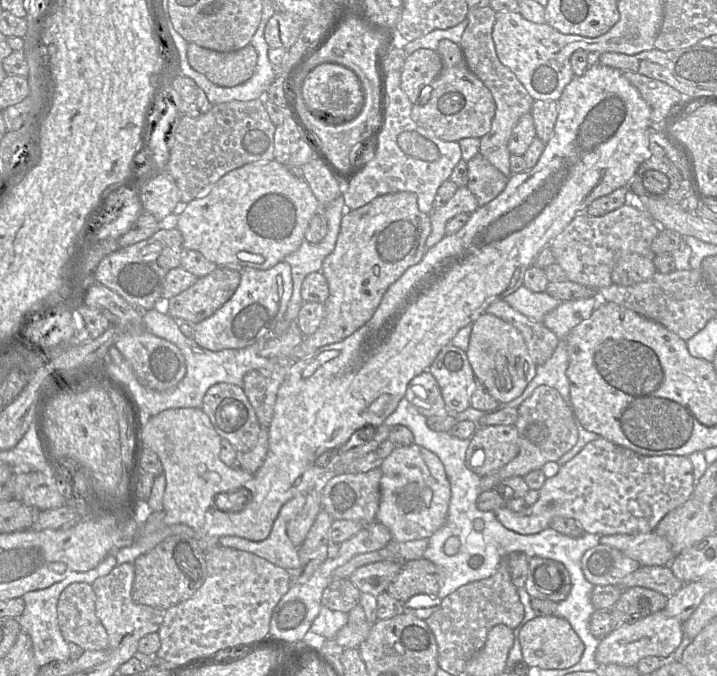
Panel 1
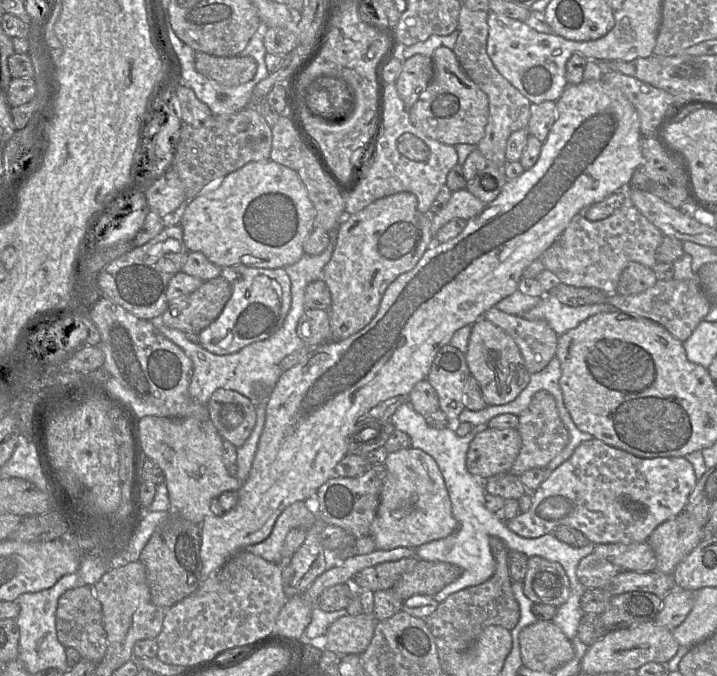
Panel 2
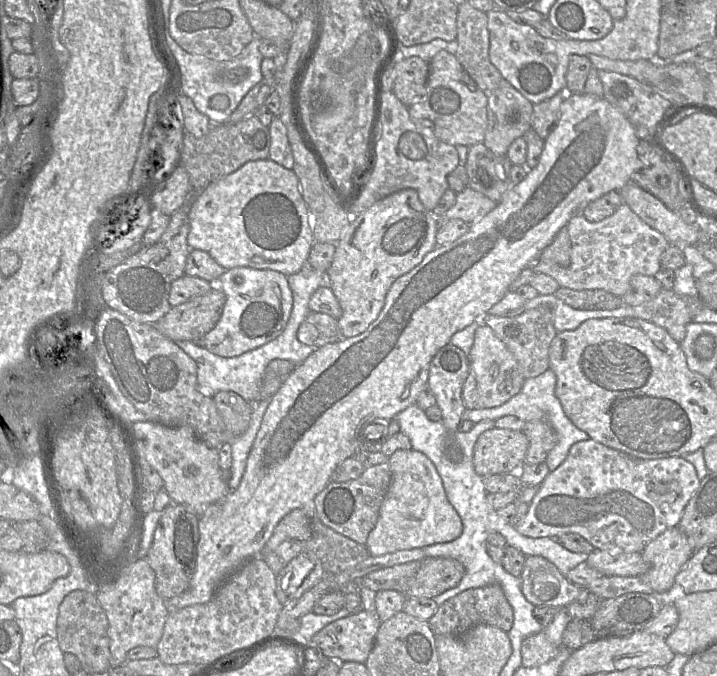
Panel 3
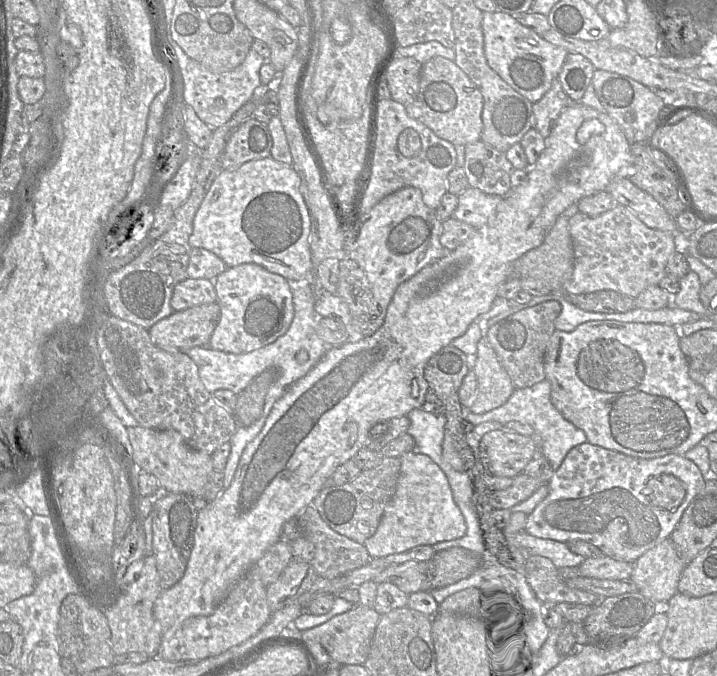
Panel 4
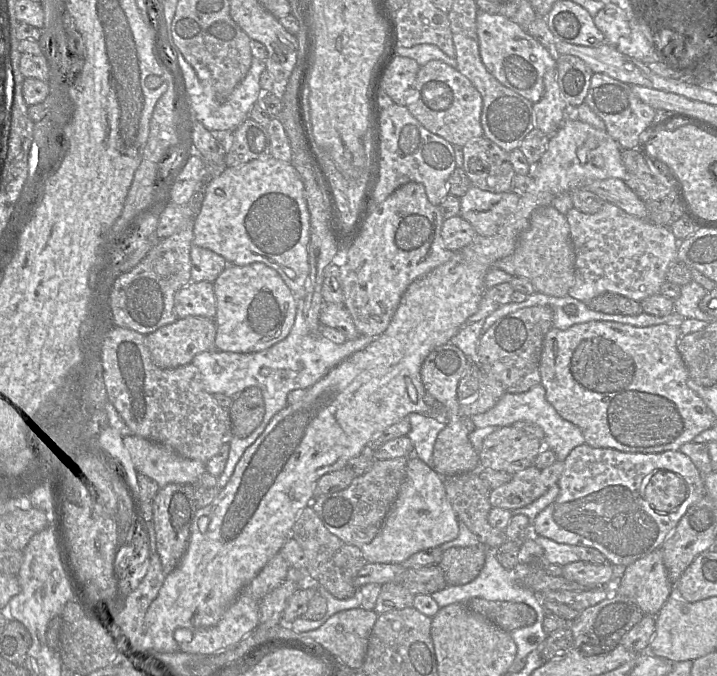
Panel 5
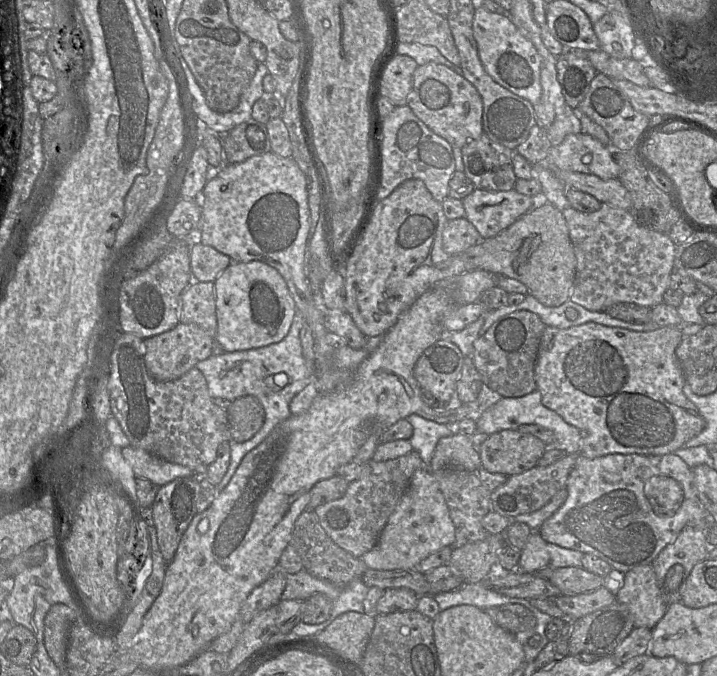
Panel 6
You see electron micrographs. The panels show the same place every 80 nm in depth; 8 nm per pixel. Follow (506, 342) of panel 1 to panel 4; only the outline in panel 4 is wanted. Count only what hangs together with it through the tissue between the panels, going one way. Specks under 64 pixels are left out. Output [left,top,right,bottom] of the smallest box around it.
[466,334,515,414]

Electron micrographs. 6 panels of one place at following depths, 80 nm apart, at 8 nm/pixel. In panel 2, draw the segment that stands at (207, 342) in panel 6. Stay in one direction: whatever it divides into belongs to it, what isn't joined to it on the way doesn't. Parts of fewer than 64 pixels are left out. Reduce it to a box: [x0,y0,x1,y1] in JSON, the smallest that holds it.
[161,276,231,334]

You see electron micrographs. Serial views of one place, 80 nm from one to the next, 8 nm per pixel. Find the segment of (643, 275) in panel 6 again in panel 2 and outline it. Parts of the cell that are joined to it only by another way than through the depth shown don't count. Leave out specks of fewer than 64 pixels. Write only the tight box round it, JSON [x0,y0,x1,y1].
[539,201,663,295]

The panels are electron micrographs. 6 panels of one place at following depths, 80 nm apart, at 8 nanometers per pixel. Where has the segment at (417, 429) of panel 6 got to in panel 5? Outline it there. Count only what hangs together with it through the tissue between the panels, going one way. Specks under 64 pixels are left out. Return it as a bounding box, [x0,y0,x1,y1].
[408,413,445,468]

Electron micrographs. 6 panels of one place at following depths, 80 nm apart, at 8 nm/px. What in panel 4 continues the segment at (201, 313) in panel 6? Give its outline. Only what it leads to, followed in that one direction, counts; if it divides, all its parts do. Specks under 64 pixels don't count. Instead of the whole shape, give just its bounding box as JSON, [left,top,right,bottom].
[170,277,217,311]

